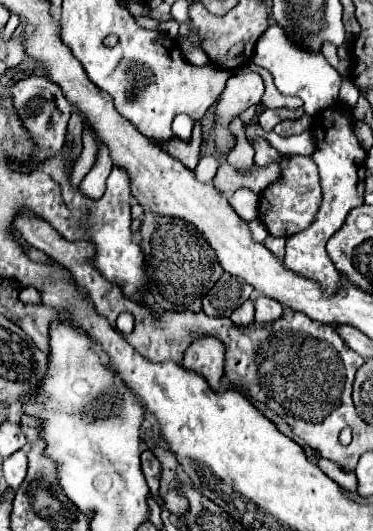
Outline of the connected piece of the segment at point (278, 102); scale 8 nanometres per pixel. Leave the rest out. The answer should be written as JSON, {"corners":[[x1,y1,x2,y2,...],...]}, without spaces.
{"corners":[[248,64,246,66,248,70,254,70,258,72,262,78,264,78,264,84,266,84,266,92,264,92,264,98,262,98,262,104,266,108,298,108,302,106,302,100,298,100,296,96,286,96,282,92,278,92,276,84,274,84,274,78,270,76,270,72,266,72,264,68,258,68,256,64]]}

